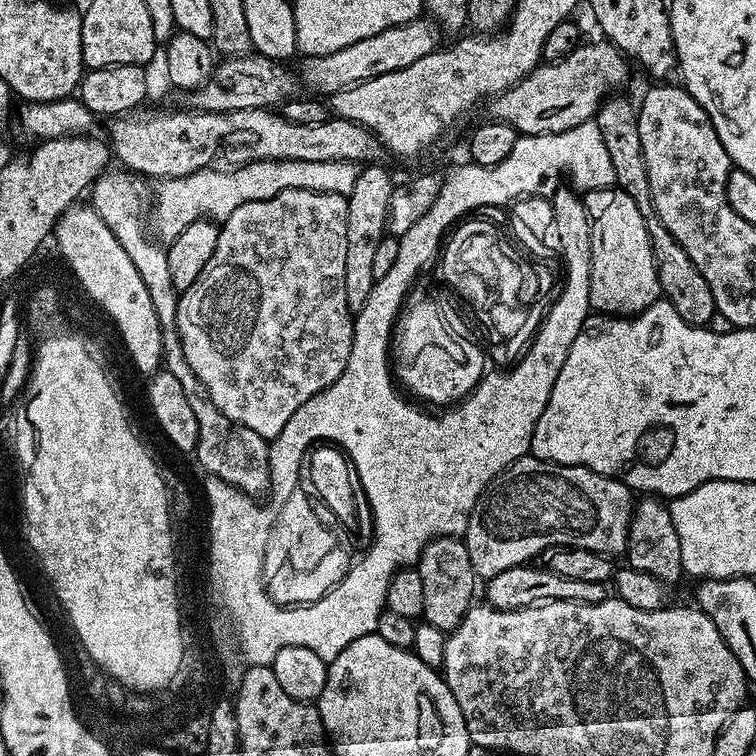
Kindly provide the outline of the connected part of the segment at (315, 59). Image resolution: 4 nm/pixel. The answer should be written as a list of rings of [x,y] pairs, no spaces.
[[[417,18],[382,30],[378,34],[370,34],[358,42],[350,42],[350,46],[342,46],[342,50],[334,50],[321,56],[304,56],[303,87],[305,84],[306,87],[313,88],[316,91],[313,93],[316,94],[324,94],[320,92],[331,94],[363,80],[378,78],[378,74],[390,74],[390,70],[402,70],[402,66],[410,66],[418,62],[418,58],[436,51],[438,41],[435,30],[437,31],[431,19]]]

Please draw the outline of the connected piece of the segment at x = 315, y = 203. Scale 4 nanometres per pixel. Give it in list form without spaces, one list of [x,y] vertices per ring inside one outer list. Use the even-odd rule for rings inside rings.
[[[291,188],[290,190],[279,190],[273,192],[270,198],[265,200],[248,200],[242,206],[232,209],[219,225],[220,233],[218,242],[214,246],[214,254],[202,266],[202,274],[194,278],[194,282],[184,292],[179,293],[176,302],[176,333],[182,346],[182,354],[186,356],[186,362],[190,364],[190,370],[206,386],[208,397],[234,422],[246,426],[246,430],[254,430],[269,442],[282,434],[282,426],[290,422],[294,410],[314,394],[326,390],[346,370],[346,362],[350,358],[350,346],[352,345],[352,326],[354,313],[348,308],[346,302],[346,210],[348,202],[345,197],[333,192],[315,192],[314,190],[302,190]]]

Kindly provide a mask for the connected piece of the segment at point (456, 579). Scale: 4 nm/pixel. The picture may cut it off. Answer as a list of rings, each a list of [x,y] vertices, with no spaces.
[[[437,536],[420,551],[418,571],[422,578],[424,599],[423,623],[438,626],[444,633],[452,632],[474,603],[478,577],[470,562],[470,550],[463,539],[454,536]]]

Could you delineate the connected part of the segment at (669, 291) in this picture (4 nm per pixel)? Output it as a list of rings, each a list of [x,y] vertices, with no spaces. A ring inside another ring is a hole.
[[[612,94],[604,100],[594,117],[598,130],[602,133],[602,142],[606,142],[606,151],[610,154],[610,163],[614,166],[615,187],[619,191],[630,194],[634,206],[638,206],[638,214],[642,214],[642,222],[646,222],[646,234],[650,234],[650,246],[654,254],[654,266],[658,274],[660,291],[663,299],[678,310],[678,314],[688,324],[706,326],[716,311],[714,294],[710,294],[710,286],[706,286],[706,278],[698,274],[698,266],[690,262],[690,254],[678,246],[678,238],[662,226],[658,214],[654,210],[654,202],[650,194],[650,182],[646,174],[646,162],[642,154],[642,138],[638,138],[637,109],[632,108],[622,97]]]

